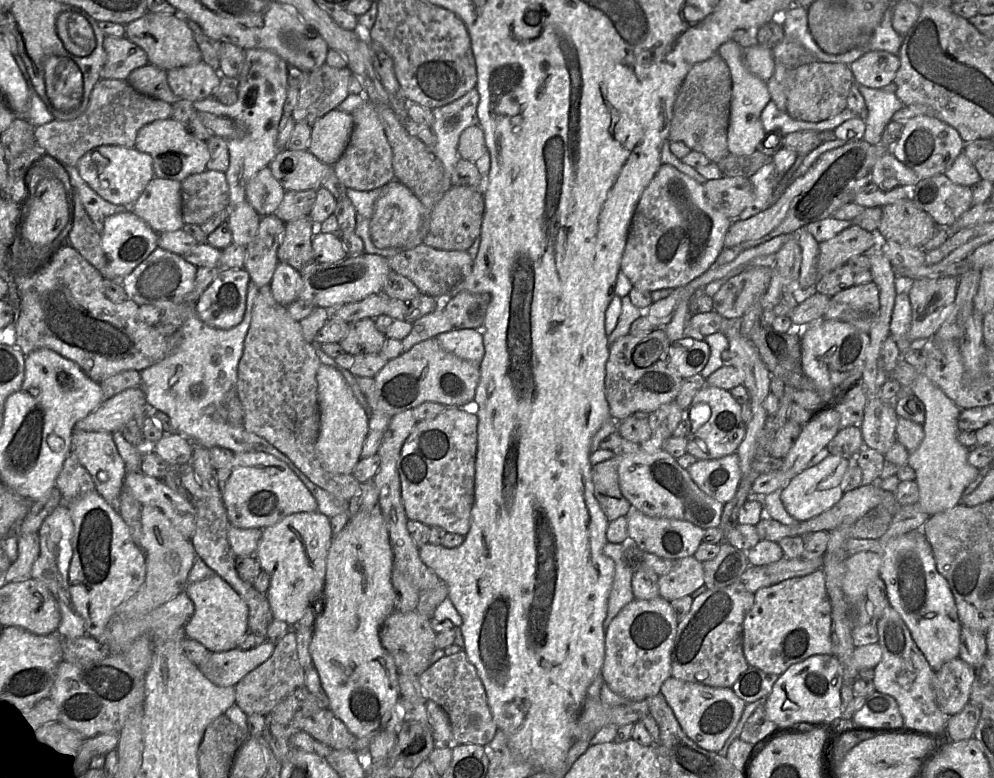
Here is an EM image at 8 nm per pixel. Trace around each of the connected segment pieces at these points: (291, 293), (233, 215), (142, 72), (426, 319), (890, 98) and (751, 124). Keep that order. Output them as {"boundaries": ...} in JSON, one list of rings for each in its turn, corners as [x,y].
{"boundaries":[[[[279,262],[269,288],[275,301],[287,307],[298,298],[303,285],[300,271],[288,264]]],[[[248,201],[235,206],[230,206],[229,202],[226,223],[231,230],[233,242],[247,247],[257,236],[261,217]]],[[[151,63],[134,69],[127,78],[128,83],[138,92],[163,100],[171,105],[179,99],[167,81],[167,71]]],[[[440,307],[412,322],[411,332],[403,339],[403,351],[409,350],[415,344],[430,338],[436,338],[449,332],[454,326]]],[[[855,80],[854,82],[861,92],[867,108],[867,114],[863,119],[866,126],[863,140],[869,144],[879,144],[886,125],[892,120],[894,113],[904,105],[894,92],[871,89]]],[[[730,40],[722,44],[717,53],[730,69],[732,80],[732,98],[727,134],[727,145],[730,154],[750,155],[756,151],[758,144],[767,134],[762,126],[761,113],[771,101],[767,83],[753,75],[745,66],[742,58],[742,47]]]]}

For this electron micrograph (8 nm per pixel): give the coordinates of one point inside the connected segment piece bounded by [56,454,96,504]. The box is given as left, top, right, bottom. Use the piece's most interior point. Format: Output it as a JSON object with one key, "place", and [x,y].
{"place":[74,480]}

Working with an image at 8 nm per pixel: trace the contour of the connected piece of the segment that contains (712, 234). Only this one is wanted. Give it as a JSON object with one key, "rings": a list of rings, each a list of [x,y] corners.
{"rings":[[[662,164],[634,211],[620,270],[638,290],[684,287],[716,262],[731,224],[732,220],[711,205],[702,184]]]}

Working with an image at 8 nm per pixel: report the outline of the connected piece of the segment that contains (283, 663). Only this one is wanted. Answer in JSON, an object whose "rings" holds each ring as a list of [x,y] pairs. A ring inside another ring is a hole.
{"rings":[[[289,630],[282,639],[275,643],[271,656],[235,685],[235,704],[247,716],[251,714],[267,716],[283,699],[296,689],[305,686],[306,671],[299,662],[296,644],[296,633]]]}

